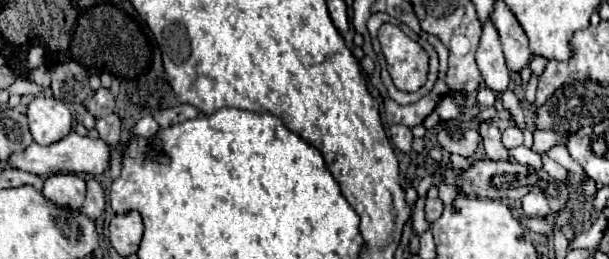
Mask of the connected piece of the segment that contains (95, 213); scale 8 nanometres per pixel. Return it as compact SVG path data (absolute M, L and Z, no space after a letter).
M88 178L88 192L86 192L86 202L82 206L82 212L92 218L98 218L104 210L104 204L106 204L106 196L100 182L96 178Z

